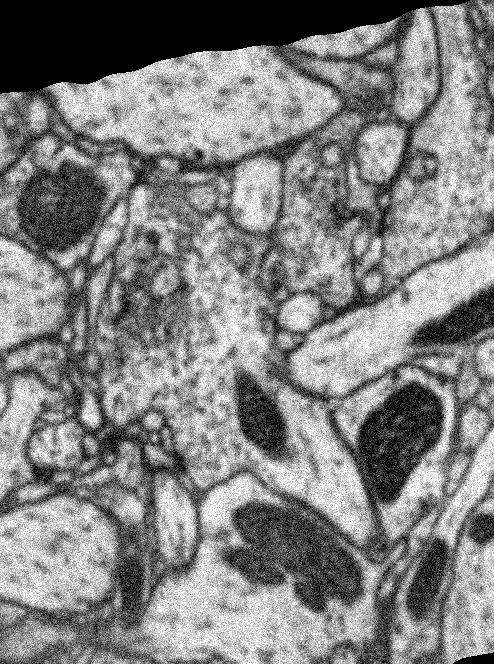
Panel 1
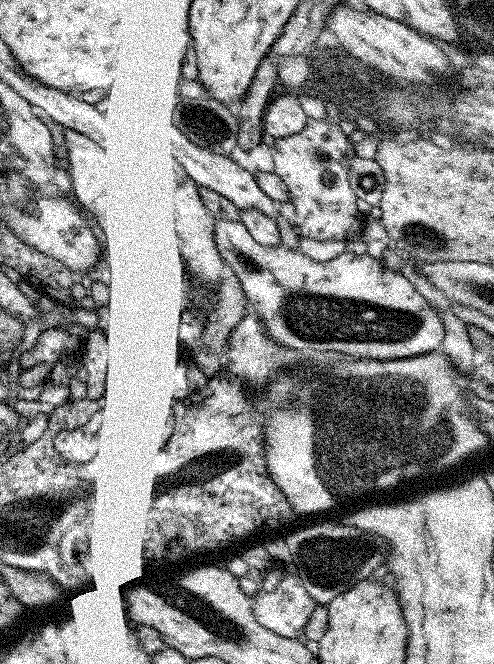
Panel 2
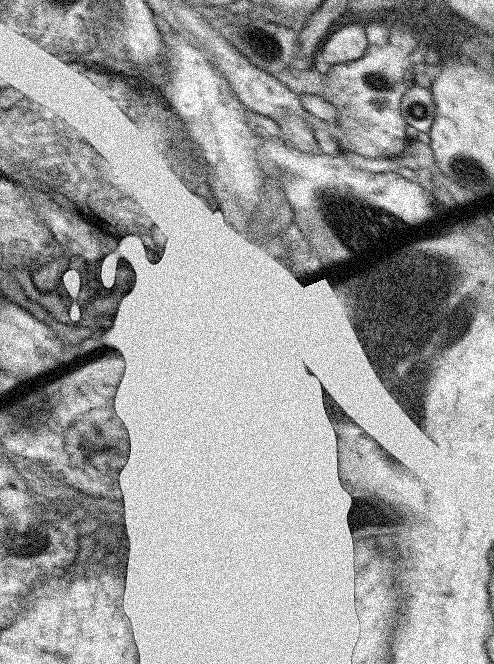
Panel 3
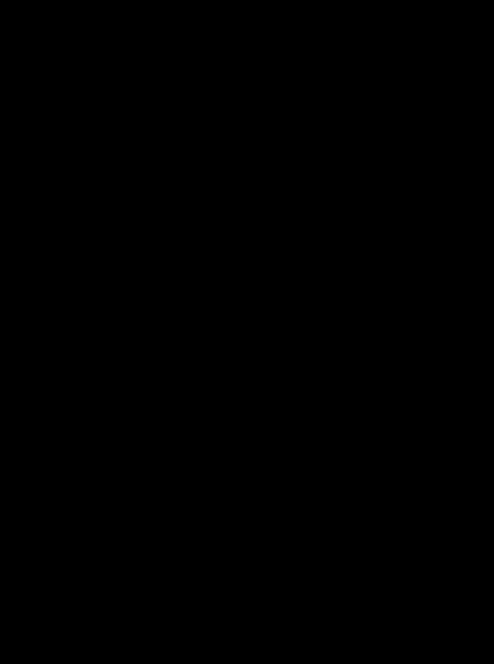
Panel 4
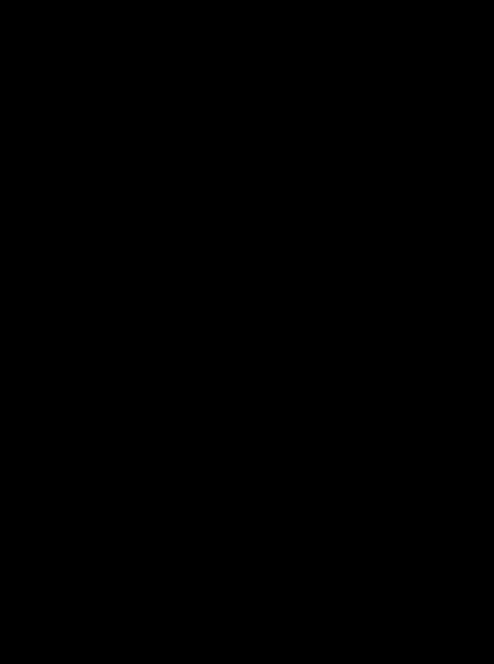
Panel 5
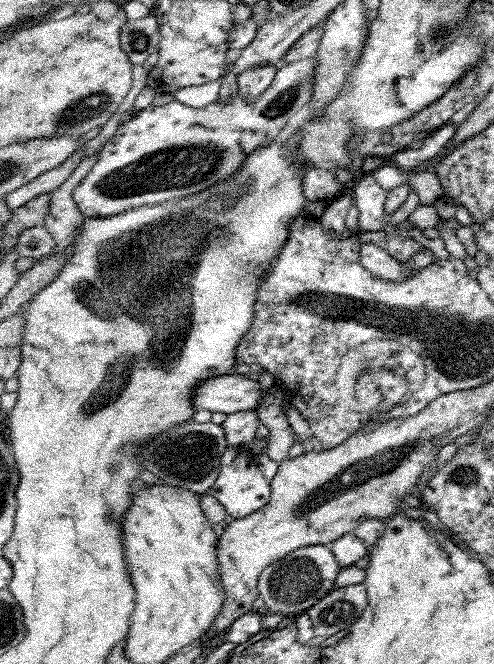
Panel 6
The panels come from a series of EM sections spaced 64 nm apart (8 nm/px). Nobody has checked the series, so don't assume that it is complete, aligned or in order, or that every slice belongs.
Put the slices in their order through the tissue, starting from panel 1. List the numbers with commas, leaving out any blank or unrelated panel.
1, 3, 2, 6

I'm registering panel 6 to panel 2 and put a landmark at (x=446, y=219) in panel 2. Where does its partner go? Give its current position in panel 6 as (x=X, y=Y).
(x=64, y=90)

